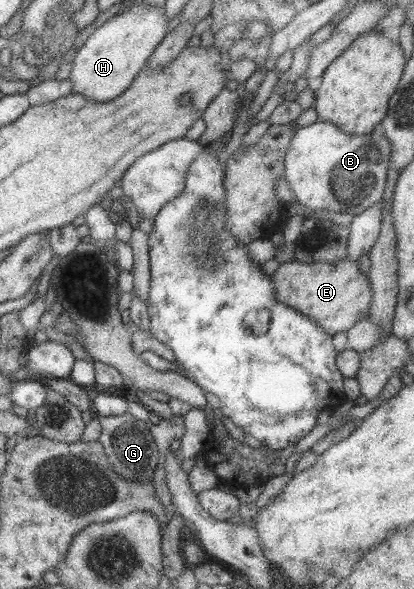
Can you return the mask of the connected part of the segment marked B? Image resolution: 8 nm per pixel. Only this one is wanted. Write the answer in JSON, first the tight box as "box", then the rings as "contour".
{"box":[285,119,391,214],"contour":[[[317,119],[308,126],[299,127],[293,135],[285,158],[285,179],[291,186],[293,200],[309,209],[361,214],[375,204],[381,203],[391,164],[391,143],[381,123],[367,134],[354,135],[341,130],[336,124]]]}

